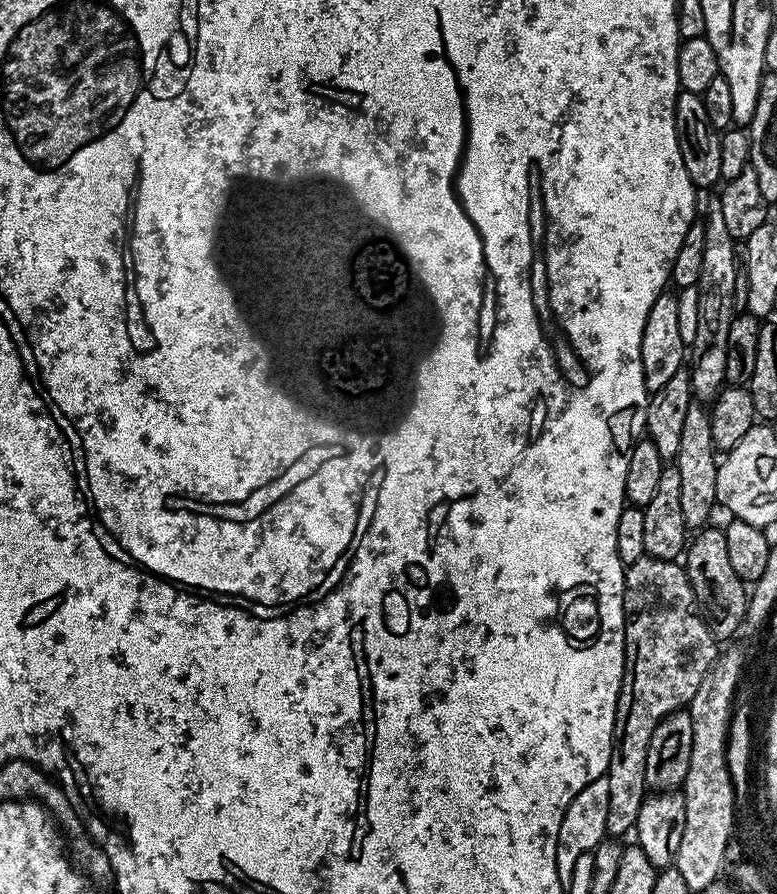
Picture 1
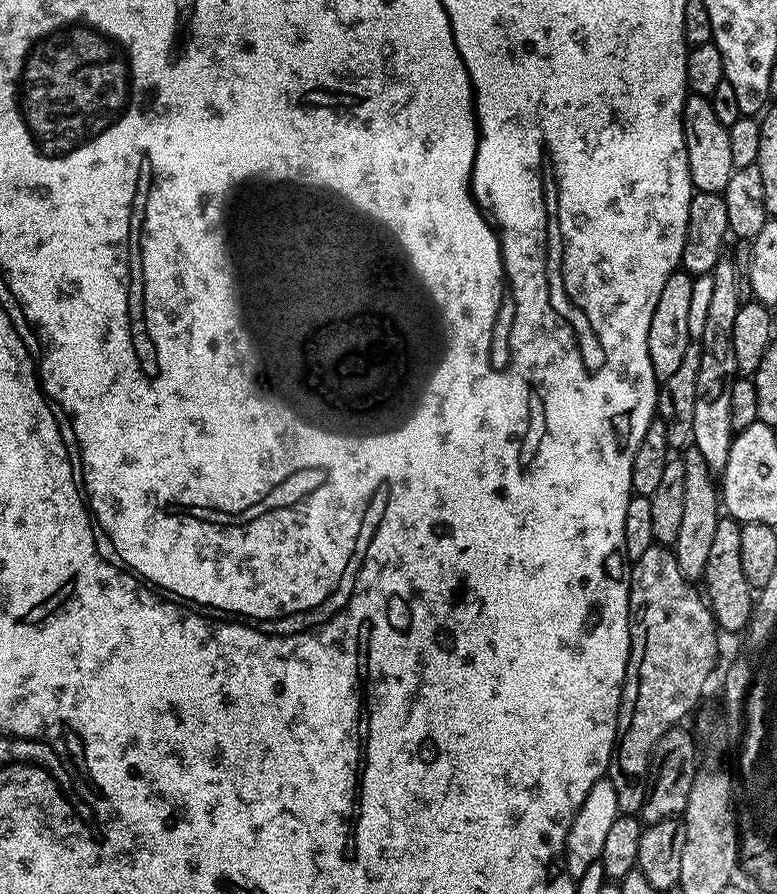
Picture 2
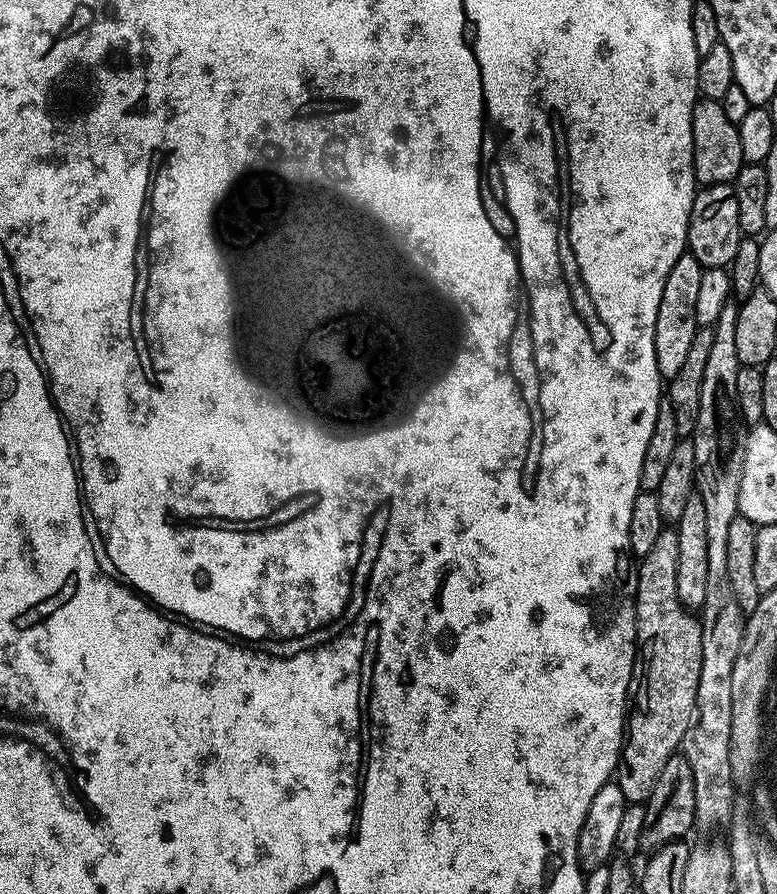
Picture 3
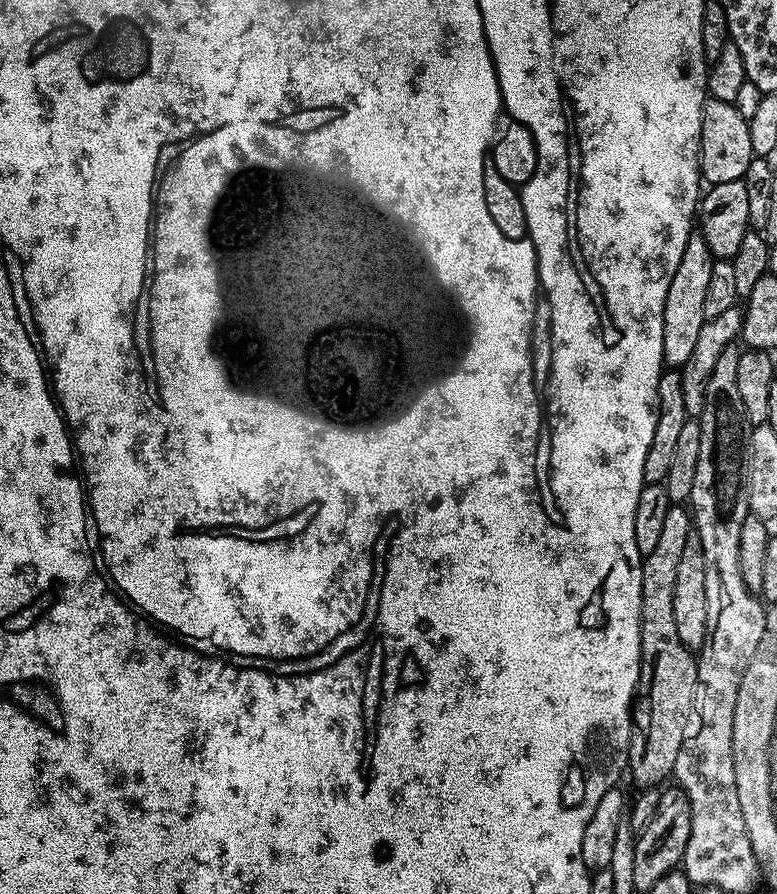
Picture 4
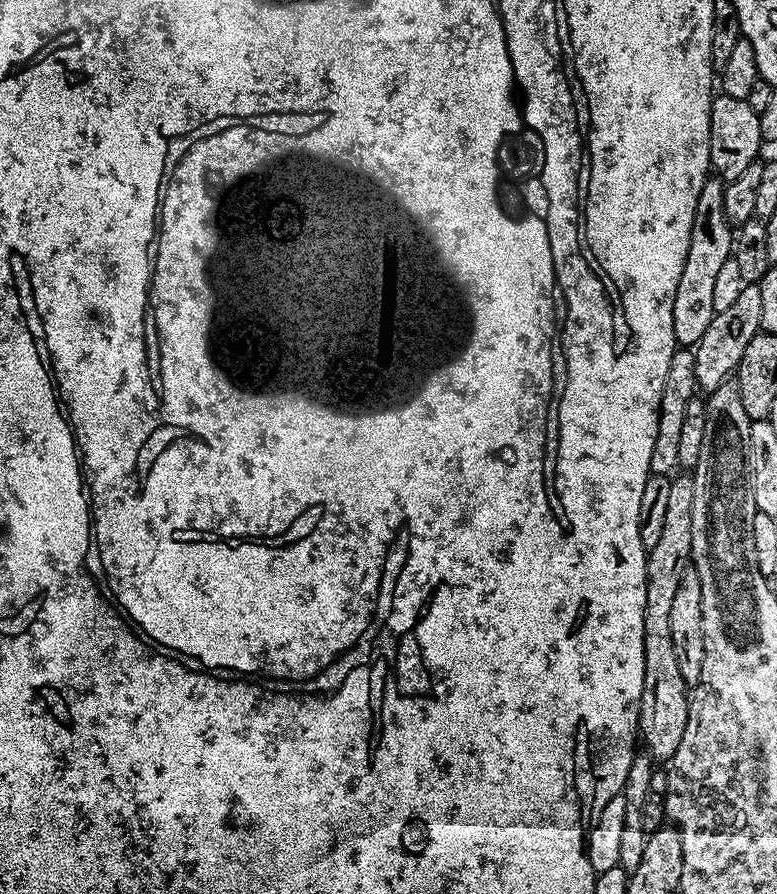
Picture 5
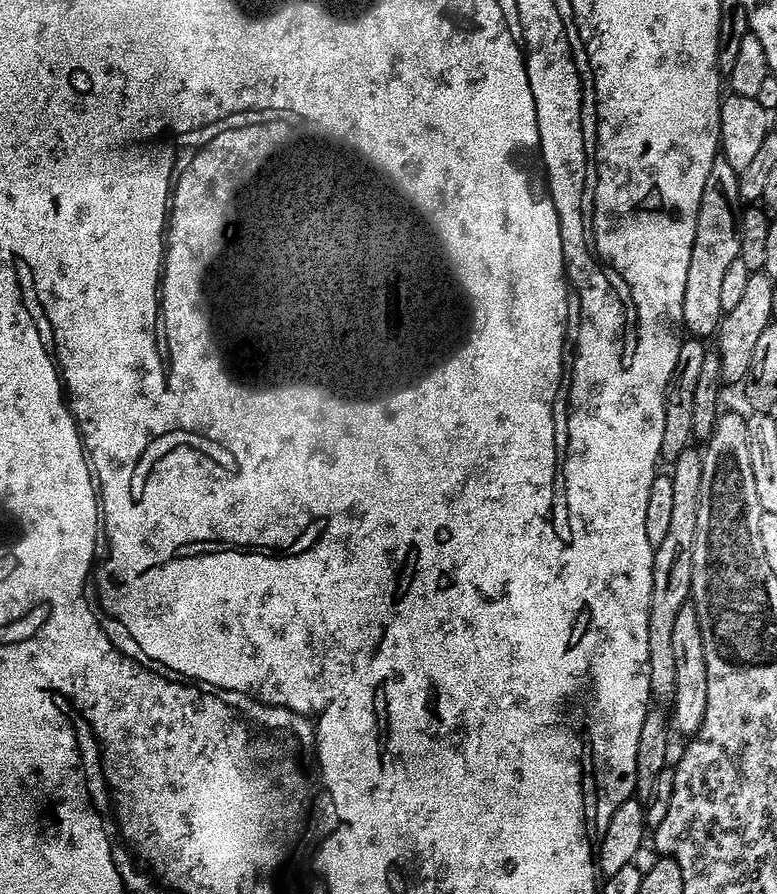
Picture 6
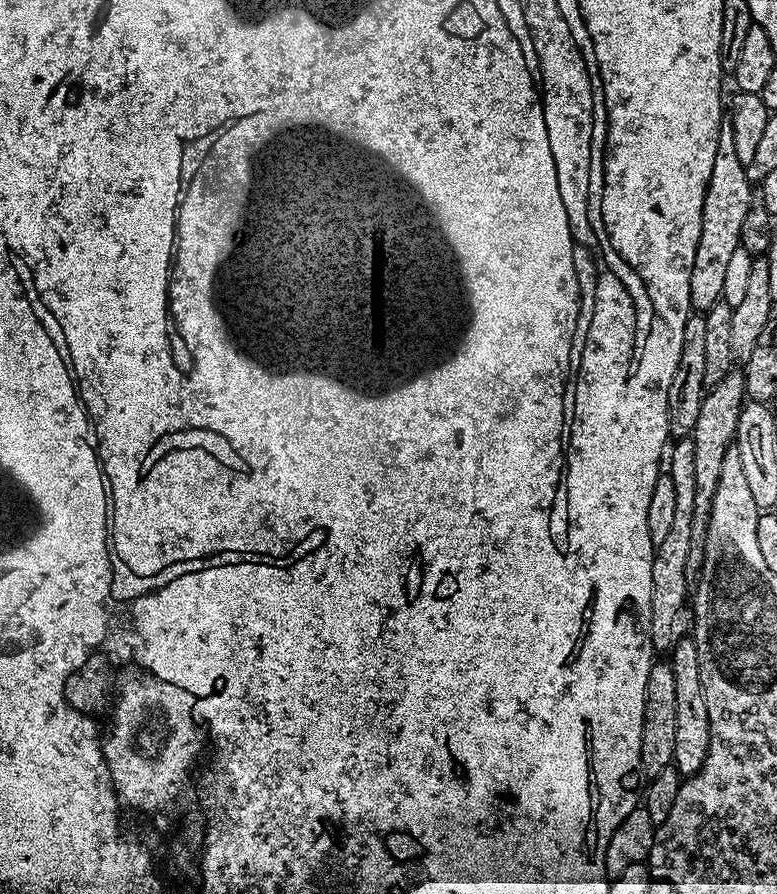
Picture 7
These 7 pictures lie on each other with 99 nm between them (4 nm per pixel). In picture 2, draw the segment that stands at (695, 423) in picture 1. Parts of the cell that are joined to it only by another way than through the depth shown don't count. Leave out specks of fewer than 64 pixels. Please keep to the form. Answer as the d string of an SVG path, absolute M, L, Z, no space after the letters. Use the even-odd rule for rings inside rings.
M694 446L683 449L682 459L686 470L682 523L678 538L671 544L676 555L678 570L690 582L700 582L704 578L704 563L710 554L710 542L714 539L714 529L718 527L722 515L722 497L718 491L718 482L714 473L706 466L706 458Z

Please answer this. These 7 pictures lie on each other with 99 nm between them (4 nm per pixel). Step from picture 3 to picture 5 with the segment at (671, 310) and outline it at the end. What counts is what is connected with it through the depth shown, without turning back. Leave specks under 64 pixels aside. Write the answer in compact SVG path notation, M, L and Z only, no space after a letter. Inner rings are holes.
M709 178L702 186L702 194L698 194L686 262L682 266L682 278L678 278L678 290L674 290L674 338L680 346L694 346L706 334L706 326L710 326L717 313L714 310L716 277L723 264L733 259L734 228L726 218L724 185L725 181L719 178Z

